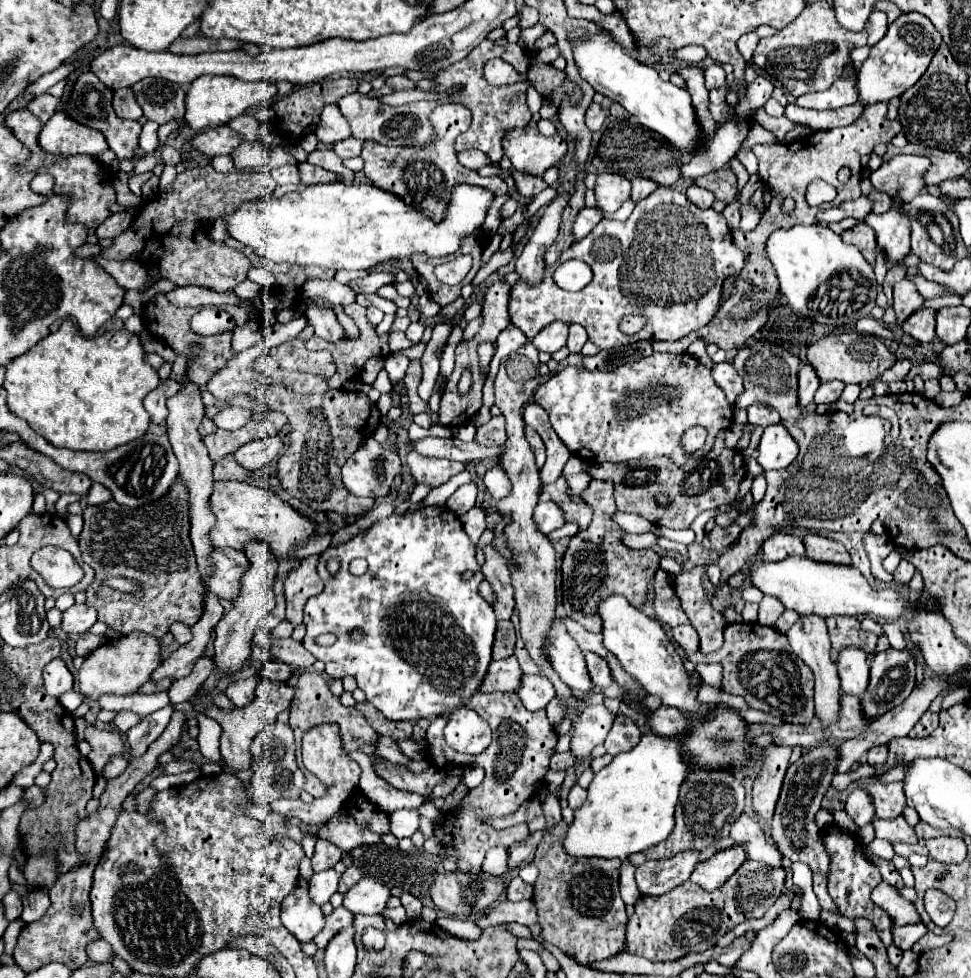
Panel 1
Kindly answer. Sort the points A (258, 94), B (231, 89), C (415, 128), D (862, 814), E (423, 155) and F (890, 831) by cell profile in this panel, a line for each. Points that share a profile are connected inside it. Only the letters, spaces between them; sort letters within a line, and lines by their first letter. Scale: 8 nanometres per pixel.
A B
C
D
E
F

